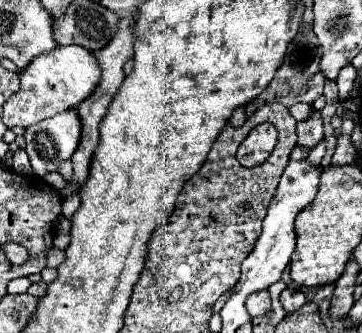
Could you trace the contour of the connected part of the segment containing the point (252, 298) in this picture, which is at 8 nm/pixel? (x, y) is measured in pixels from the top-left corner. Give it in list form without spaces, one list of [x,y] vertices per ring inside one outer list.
[[[256,291],[256,293],[248,295],[246,309],[248,309],[250,317],[258,317],[258,315],[268,313],[268,309],[270,309],[270,295],[268,295],[268,291]]]

